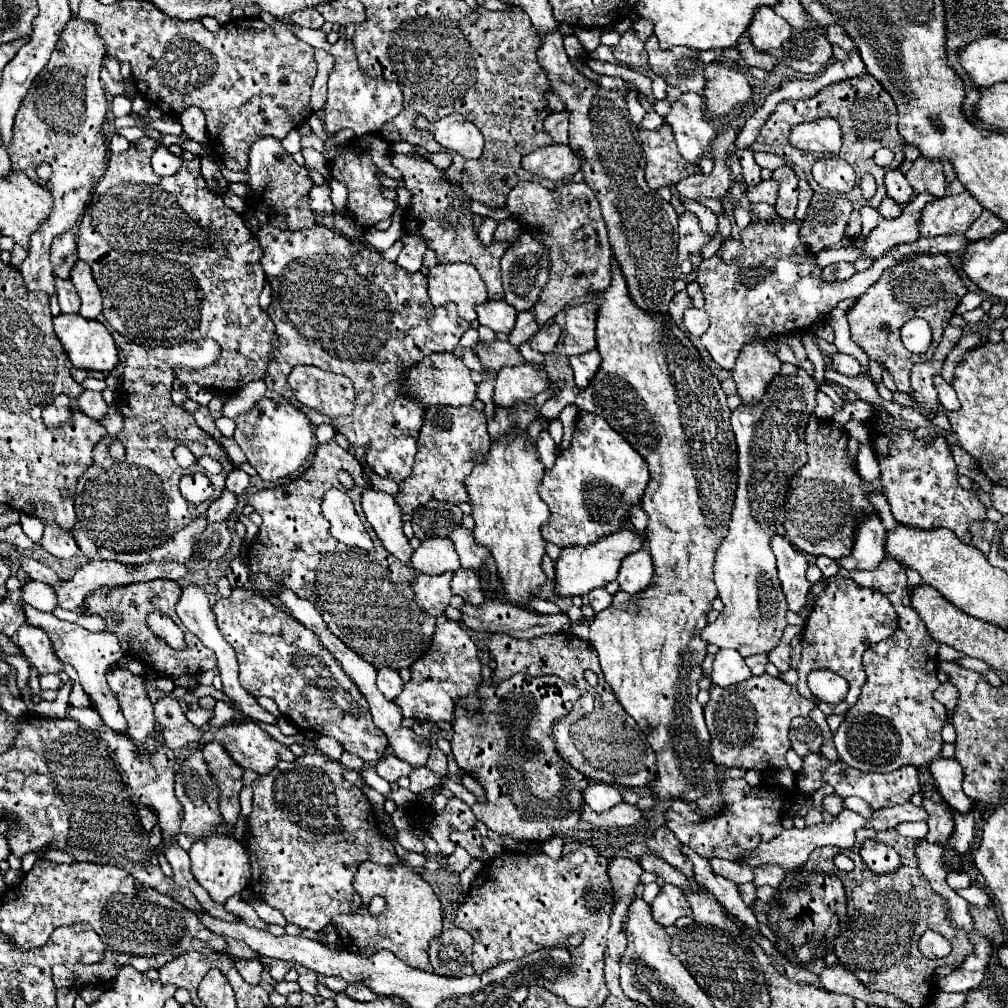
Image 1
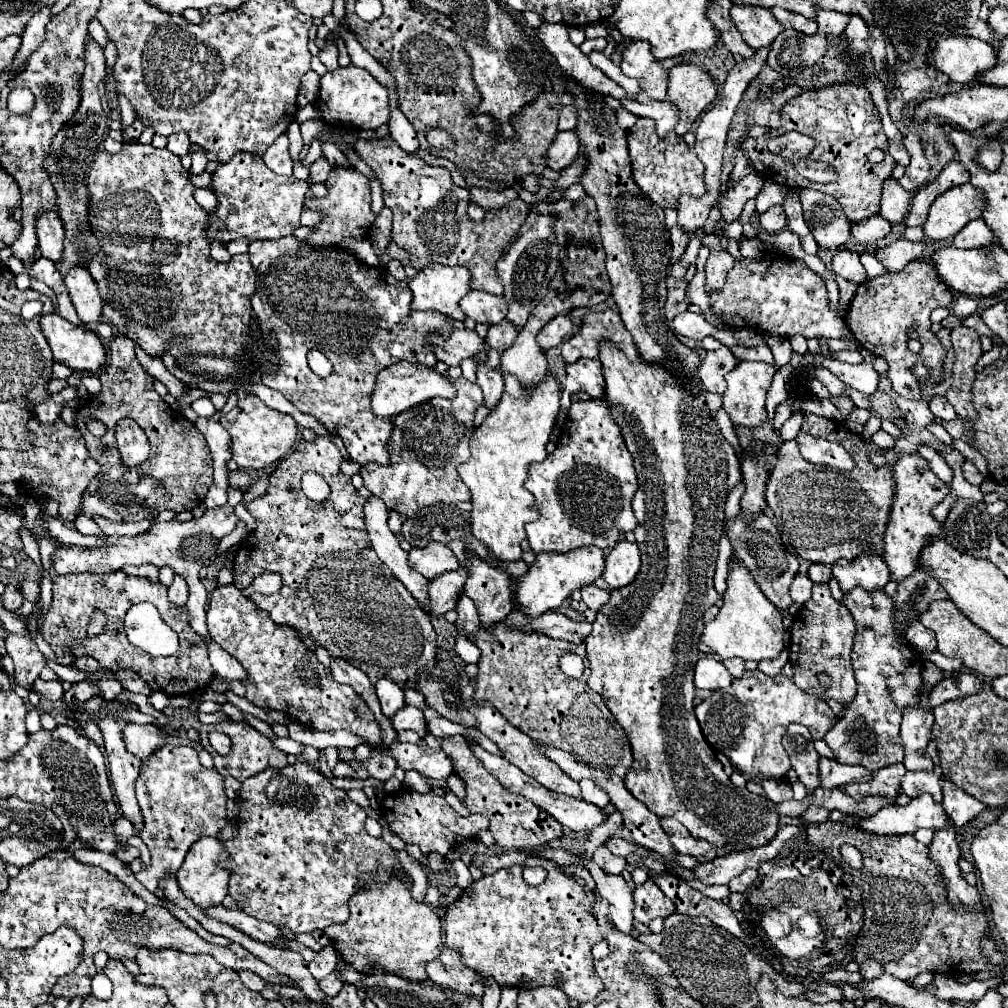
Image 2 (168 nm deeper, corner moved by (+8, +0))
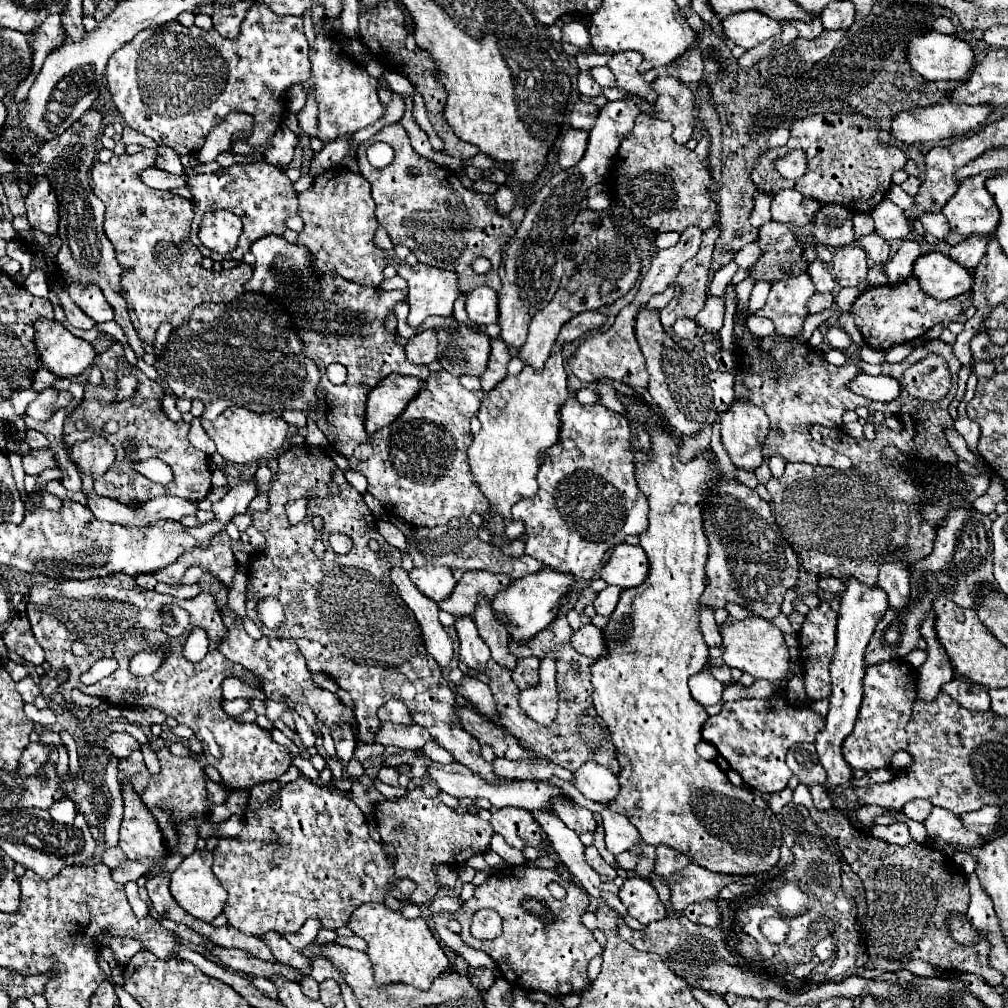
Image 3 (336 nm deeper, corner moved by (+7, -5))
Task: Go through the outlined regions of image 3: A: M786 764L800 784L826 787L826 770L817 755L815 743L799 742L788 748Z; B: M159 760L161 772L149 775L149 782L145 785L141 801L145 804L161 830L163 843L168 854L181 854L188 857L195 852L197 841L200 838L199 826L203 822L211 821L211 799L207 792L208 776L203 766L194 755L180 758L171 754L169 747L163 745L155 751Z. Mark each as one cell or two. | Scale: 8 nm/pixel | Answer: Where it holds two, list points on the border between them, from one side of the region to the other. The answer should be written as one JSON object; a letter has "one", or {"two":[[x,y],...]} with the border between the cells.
{"A":"one","B":"one"}

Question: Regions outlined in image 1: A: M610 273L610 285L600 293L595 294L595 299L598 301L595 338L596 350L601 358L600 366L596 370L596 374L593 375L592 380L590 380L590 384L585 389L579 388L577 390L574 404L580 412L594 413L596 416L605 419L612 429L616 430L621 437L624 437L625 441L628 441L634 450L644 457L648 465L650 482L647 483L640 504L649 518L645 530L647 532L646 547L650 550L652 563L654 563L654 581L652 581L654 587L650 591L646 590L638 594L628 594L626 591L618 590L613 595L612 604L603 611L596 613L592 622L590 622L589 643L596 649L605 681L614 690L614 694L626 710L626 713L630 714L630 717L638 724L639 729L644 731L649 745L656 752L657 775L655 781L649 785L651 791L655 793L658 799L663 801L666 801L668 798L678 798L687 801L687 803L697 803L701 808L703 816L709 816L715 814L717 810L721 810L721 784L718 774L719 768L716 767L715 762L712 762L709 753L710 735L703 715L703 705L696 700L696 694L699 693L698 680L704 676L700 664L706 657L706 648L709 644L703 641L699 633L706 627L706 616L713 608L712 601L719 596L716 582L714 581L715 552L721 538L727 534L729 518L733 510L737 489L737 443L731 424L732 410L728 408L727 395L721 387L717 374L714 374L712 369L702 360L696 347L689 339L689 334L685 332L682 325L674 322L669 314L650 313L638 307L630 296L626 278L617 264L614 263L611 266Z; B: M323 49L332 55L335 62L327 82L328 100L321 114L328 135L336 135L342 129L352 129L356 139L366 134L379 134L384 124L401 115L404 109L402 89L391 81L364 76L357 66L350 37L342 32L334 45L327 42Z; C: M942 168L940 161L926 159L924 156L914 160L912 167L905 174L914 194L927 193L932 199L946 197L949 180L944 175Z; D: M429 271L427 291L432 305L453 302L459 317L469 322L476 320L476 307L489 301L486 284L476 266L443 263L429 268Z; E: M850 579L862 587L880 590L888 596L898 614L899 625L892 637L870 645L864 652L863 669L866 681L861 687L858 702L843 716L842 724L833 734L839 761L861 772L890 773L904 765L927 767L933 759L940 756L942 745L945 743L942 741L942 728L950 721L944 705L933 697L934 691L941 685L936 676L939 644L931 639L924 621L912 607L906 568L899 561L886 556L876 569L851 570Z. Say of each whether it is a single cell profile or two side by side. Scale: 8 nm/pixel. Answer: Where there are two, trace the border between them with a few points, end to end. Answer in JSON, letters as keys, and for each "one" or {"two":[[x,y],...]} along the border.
{"A":"one","B":"one","C":"one","D":"one","E":"one"}

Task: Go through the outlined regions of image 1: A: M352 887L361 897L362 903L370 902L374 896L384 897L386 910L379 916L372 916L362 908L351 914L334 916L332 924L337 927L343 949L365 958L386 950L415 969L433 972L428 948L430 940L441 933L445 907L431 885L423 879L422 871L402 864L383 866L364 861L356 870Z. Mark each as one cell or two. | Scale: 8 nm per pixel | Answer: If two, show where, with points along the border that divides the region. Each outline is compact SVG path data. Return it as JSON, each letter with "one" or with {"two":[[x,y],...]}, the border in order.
{"A":"one"}

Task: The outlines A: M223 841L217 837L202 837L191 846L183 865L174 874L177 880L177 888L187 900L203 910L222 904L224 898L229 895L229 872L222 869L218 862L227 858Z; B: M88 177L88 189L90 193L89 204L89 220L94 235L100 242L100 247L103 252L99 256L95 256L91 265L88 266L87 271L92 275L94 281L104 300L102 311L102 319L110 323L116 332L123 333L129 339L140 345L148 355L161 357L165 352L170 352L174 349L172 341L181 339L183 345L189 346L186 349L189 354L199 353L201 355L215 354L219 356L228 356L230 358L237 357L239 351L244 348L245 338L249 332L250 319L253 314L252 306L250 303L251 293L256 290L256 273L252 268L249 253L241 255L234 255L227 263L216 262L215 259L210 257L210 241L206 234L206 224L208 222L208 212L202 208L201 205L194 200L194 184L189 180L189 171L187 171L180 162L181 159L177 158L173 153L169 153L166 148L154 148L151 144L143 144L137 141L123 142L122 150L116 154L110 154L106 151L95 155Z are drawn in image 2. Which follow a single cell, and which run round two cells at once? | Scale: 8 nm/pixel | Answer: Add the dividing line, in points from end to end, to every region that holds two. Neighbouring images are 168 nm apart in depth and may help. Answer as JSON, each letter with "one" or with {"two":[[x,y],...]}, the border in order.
{"A":"one","B":"one"}

